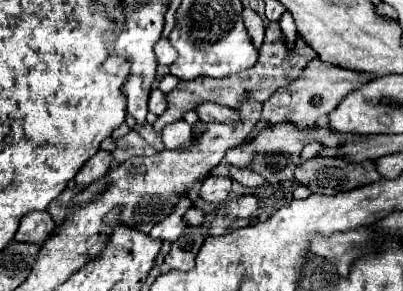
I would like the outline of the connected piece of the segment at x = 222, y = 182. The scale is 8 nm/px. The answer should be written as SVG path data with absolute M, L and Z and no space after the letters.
M210 175L208 179L204 179L202 183L202 189L200 189L200 195L210 201L210 203L220 203L228 197L230 193L230 185L232 185L232 179L230 177L218 177L218 175Z

